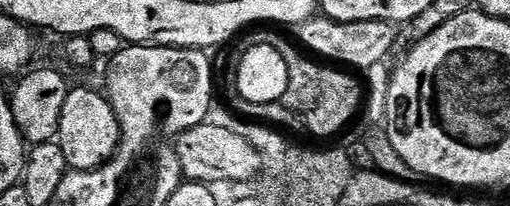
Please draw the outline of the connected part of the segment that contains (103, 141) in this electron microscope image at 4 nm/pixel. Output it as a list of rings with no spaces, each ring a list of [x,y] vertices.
[[[71,87],[68,98],[64,98],[64,110],[60,110],[60,126],[56,142],[60,150],[64,150],[67,169],[75,172],[91,172],[93,168],[99,168],[101,164],[108,163],[114,157],[114,151],[118,148],[122,137],[122,127],[116,118],[114,107],[110,104],[109,99],[101,91],[99,92],[93,92],[90,88]]]

